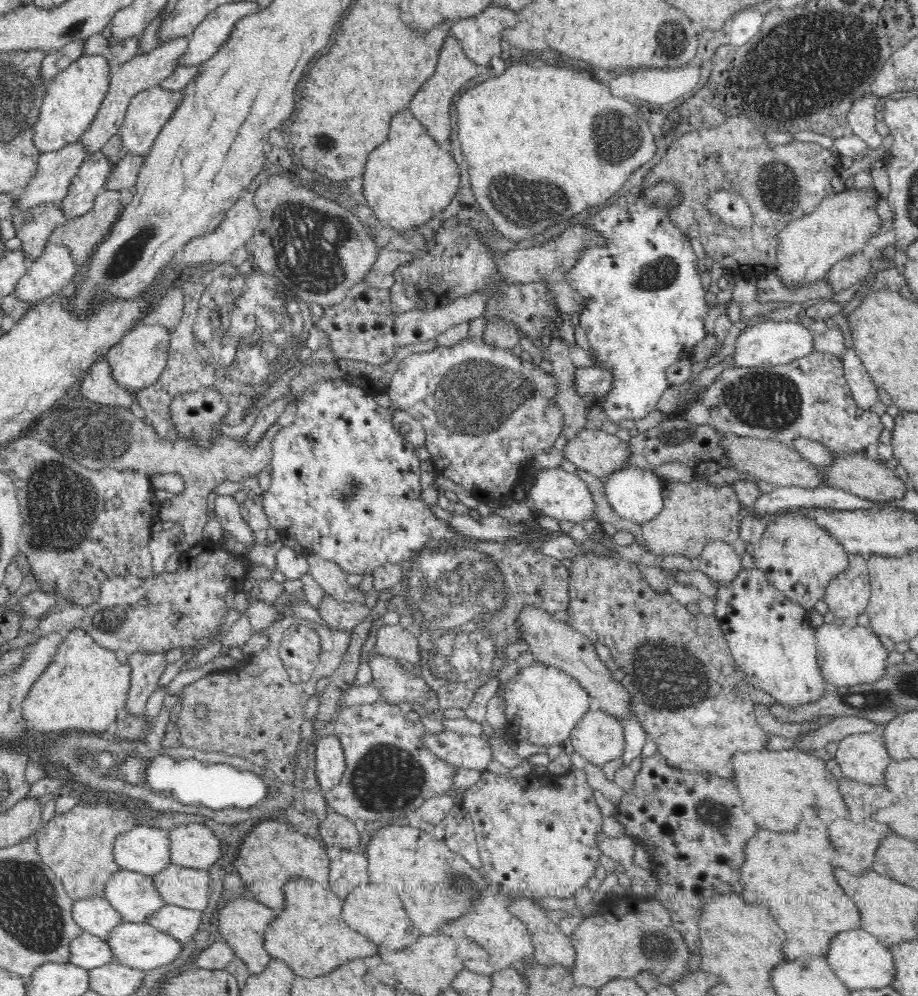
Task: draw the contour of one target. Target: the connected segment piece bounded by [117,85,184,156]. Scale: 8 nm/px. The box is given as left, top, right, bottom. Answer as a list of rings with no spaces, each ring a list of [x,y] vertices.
[[[161,86],[151,87],[149,90],[144,90],[136,94],[130,100],[124,116],[124,124],[120,126],[118,135],[122,141],[122,147],[128,154],[137,154],[146,156],[152,148],[154,138],[160,134],[162,126],[170,120],[170,116],[176,112],[176,108],[180,106],[180,102],[184,100],[184,92],[163,90]]]

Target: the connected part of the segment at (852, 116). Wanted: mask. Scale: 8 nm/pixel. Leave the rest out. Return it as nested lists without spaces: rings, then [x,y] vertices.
[[[868,98],[868,102],[858,102],[848,112],[848,125],[851,131],[859,136],[869,148],[876,148],[882,144],[884,136],[876,131],[877,101]]]

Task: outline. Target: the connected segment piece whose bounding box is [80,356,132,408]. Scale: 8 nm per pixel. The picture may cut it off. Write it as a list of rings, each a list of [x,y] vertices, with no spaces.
[[[100,356],[89,368],[80,386],[83,398],[100,405],[129,408],[132,404],[129,389],[114,380],[106,356]]]

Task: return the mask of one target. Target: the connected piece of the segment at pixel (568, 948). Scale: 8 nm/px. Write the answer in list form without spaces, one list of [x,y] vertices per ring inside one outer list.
[[[513,898],[511,914],[520,918],[531,935],[533,960],[542,967],[562,966],[571,972],[575,965],[575,949],[568,936],[554,924],[536,903],[528,898]]]

